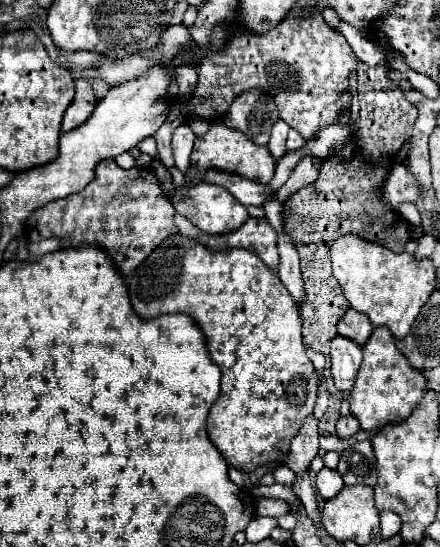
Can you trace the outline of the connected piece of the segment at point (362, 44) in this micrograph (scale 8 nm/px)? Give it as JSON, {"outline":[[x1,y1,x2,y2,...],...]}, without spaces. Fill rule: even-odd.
{"outline":[[339,24,337,30,345,36,345,40,349,42,349,46,353,48,353,52,357,54,359,60,363,60,367,64,381,64,381,60,385,60,385,54,371,40,365,40,355,26]]}

